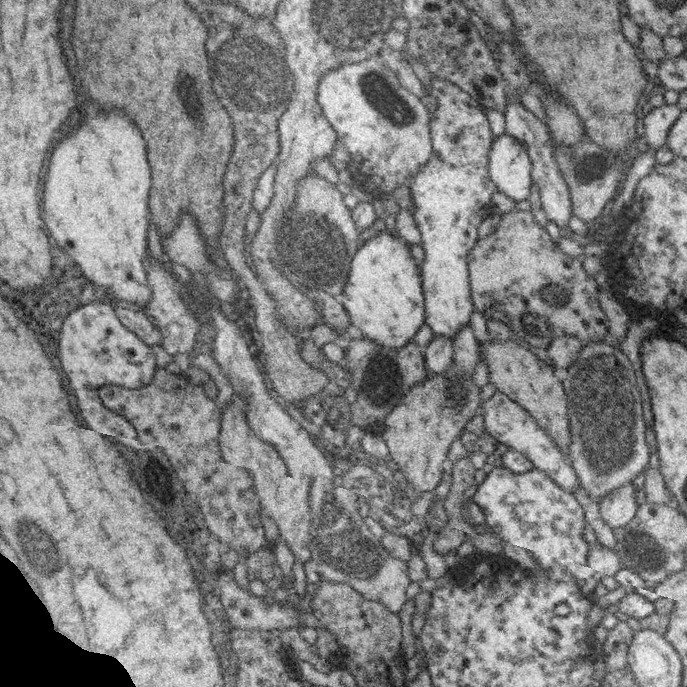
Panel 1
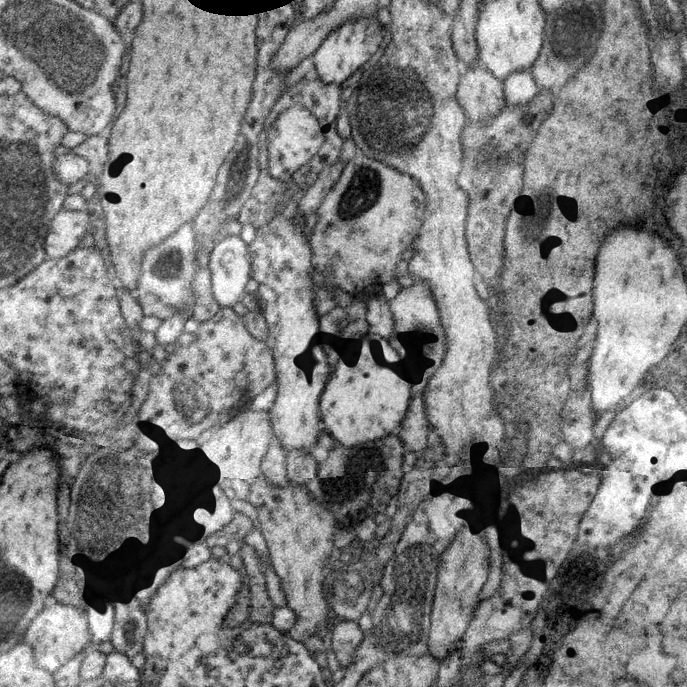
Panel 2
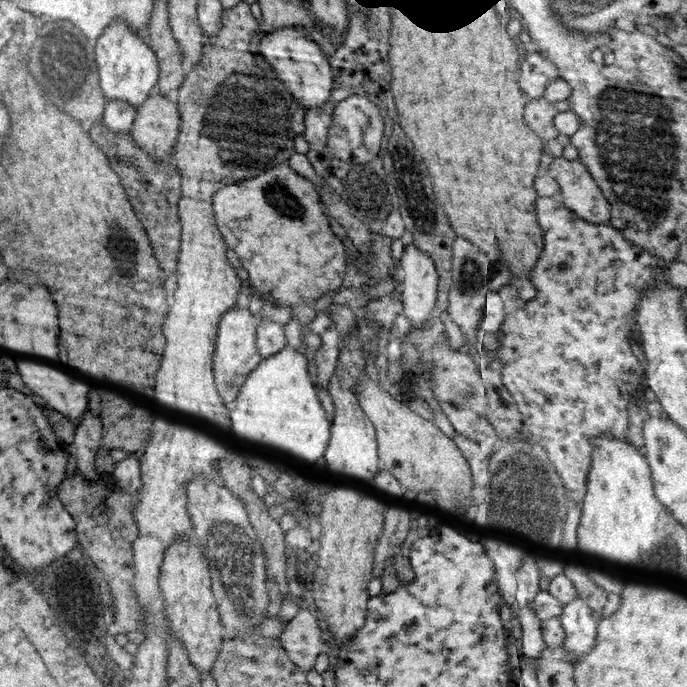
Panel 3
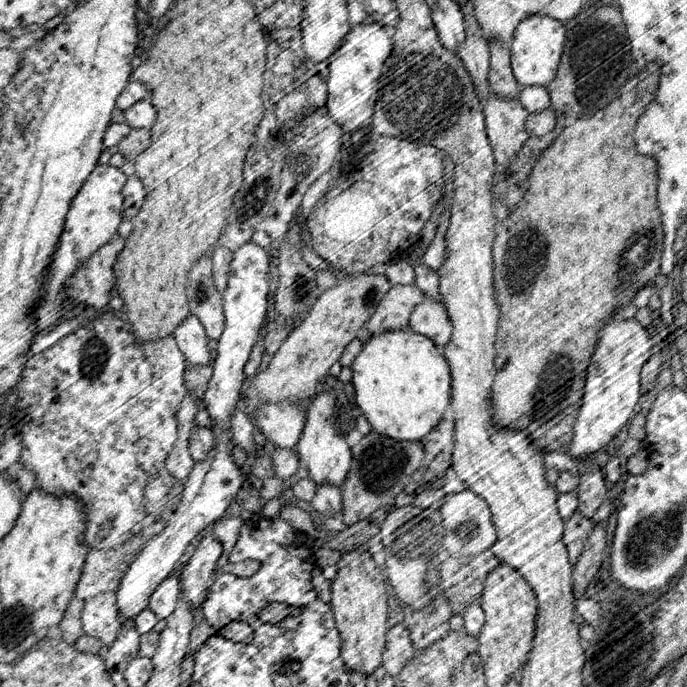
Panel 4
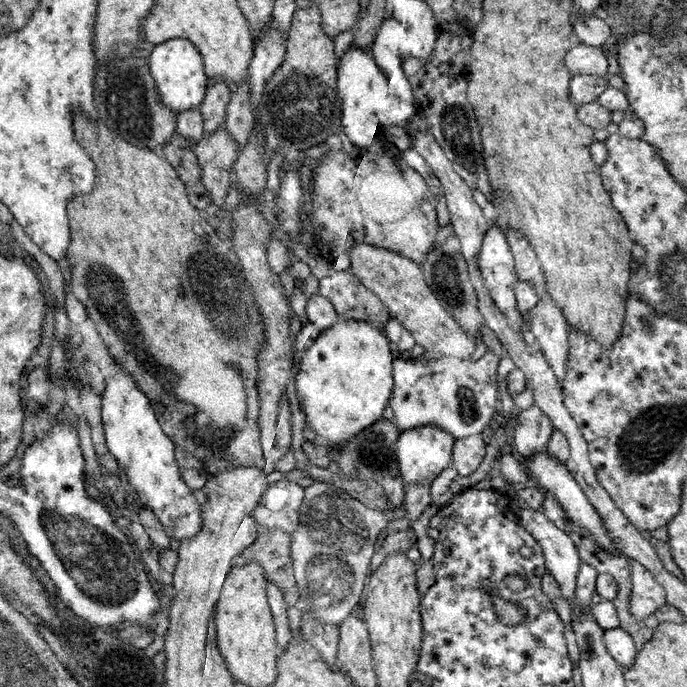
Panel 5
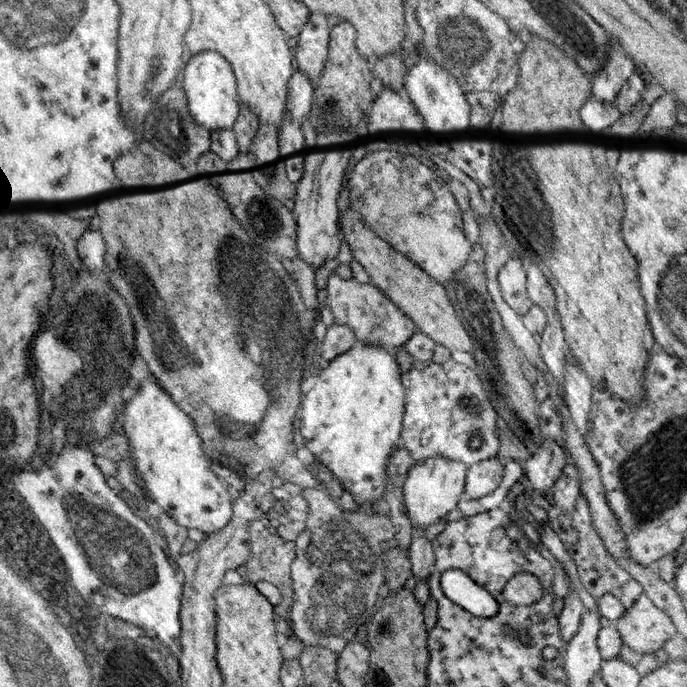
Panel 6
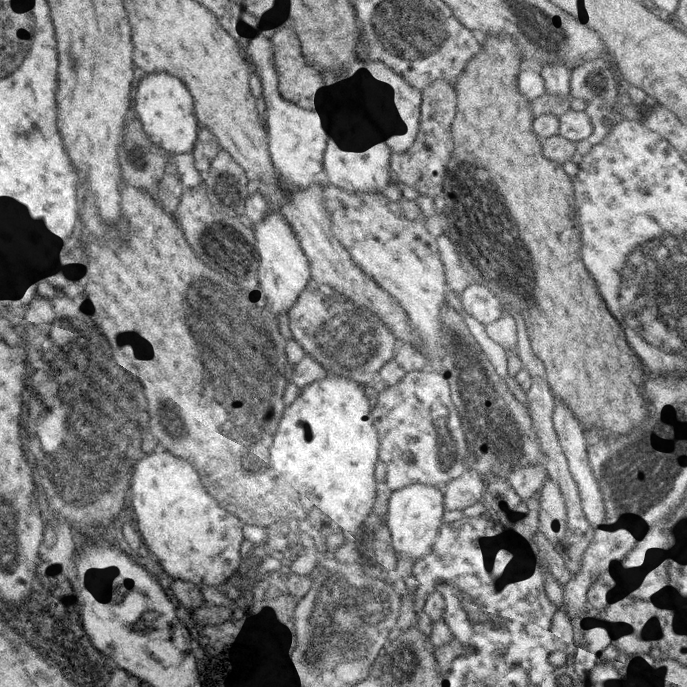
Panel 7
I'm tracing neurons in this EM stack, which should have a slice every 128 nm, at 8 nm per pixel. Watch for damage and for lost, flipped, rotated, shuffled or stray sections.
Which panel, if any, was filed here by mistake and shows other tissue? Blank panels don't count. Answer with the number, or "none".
none

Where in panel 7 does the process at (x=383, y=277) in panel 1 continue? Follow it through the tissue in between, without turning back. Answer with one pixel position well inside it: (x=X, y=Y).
(x=325, y=448)

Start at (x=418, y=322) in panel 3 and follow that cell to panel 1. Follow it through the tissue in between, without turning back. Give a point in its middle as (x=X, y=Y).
(x=508, y=166)

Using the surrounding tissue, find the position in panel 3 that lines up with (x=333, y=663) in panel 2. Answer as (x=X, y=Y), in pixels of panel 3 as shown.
(x=322, y=647)

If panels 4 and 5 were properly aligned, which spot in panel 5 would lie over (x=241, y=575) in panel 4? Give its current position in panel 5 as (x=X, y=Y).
(x=513, y=547)

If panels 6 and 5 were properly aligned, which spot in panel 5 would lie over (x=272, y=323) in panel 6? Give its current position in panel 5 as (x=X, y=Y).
(x=250, y=336)

